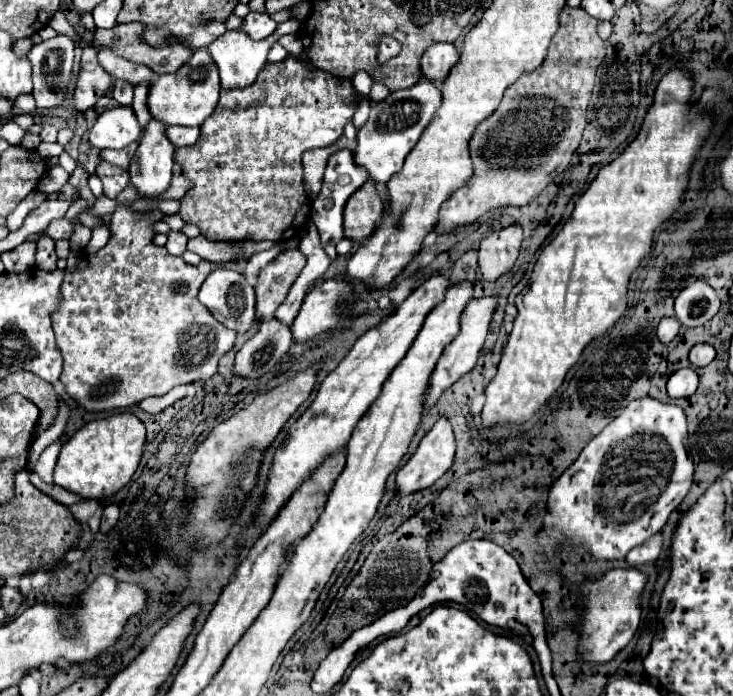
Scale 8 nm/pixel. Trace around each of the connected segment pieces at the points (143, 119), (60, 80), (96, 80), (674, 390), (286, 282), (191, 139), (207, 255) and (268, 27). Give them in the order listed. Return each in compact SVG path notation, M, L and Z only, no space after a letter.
M139 82L135 86L135 98L133 98L133 110L137 114L137 120L141 126L147 126L151 120L151 114L147 114L147 90L151 82Z
M61 34L31 48L27 58L33 64L33 98L37 108L53 110L63 104L71 86L73 56L75 42Z
M93 48L83 50L81 58L81 74L77 80L77 88L73 94L73 104L81 112L95 106L95 102L107 94L111 86L111 76L99 66L97 52Z
M681 368L675 374L671 374L667 382L667 392L671 398L687 398L695 394L699 386L699 376L693 368Z
M285 250L259 272L255 296L257 316L261 320L273 316L277 306L285 300L287 290L299 276L299 270L303 270L303 254L299 254L299 250Z
M168 126L167 127L167 136L169 140L181 148L181 146L191 146L197 142L197 138L200 135L199 127L189 127L189 126Z
M197 236L197 238L189 240L187 250L199 254L203 260L223 264L223 262L233 262L233 258L239 260L239 254L247 254L245 260L249 260L259 248L255 248L255 242L239 242L239 246L235 246L233 242L231 244L229 242L211 242L203 236Z
M251 12L251 14L245 18L245 24L241 26L241 30L247 32L253 40L263 40L263 38L275 34L277 22L275 22L269 14Z

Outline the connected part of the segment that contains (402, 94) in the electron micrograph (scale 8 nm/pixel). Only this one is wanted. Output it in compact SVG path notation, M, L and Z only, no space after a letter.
M419 80L415 86L407 90L391 92L383 102L371 108L369 120L357 130L357 140L353 148L355 164L367 170L369 180L377 184L387 184L389 178L401 170L407 154L417 144L421 132L427 128L439 106L441 106L439 82Z

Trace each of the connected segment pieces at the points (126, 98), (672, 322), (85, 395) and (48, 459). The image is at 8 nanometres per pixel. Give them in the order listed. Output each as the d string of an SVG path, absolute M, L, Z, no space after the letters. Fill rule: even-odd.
M115 80L113 84L113 94L111 98L117 102L117 104L131 104L131 98L133 98L133 86L123 82L123 80Z
M663 318L659 322L659 328L657 328L657 336L661 342L669 344L677 334L679 334L679 320L677 318Z
M129 184L123 194L119 194L117 198L117 208L113 212L113 218L111 218L111 224L109 224L109 232L111 232L111 238L107 242L107 246L95 254L81 254L79 256L79 266L75 266L75 270L65 270L65 278L63 278L63 284L61 284L61 300L59 300L59 306L51 312L51 322L53 322L53 330L55 330L55 338L57 338L57 346L63 354L63 372L61 372L61 380L65 384L65 390L67 394L77 400L87 412L111 412L111 410L119 410L119 408L127 408L127 406L133 406L133 404L139 404L141 400L149 398L149 396L163 396L167 394L171 388L175 386L181 386L181 384L191 384L191 382L197 382L197 380L207 380L211 378L215 372L217 372L217 364L219 364L219 358L223 354L227 354L233 344L235 344L235 332L225 328L223 324L219 324L213 314L207 312L207 308L197 300L197 292L199 292L199 286L203 284L205 276L199 272L197 266L191 266L187 264L181 256L171 256L165 248L153 248L153 236L155 236L155 230L153 230L153 224L159 222L163 218L163 212L159 208L151 208L151 210L133 210L131 208L131 202L139 200L139 192ZM187 334L203 334L203 340L201 342L209 342L209 352L207 354L201 354L203 360L201 364L193 364L193 362L187 362L187 364L181 364L181 358L183 358L183 352L181 352L181 338L187 336Z
M59 442L51 444L51 446L41 454L41 458L39 458L39 462L37 462L35 472L37 472L45 482L53 482L53 470L55 470L55 462L57 462L59 450L61 450L61 444L59 444Z

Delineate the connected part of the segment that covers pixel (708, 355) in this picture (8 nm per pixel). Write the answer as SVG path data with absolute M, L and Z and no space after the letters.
M697 344L691 348L691 354L689 354L689 360L695 368L701 368L701 366L707 366L713 358L715 358L715 348L711 344Z

